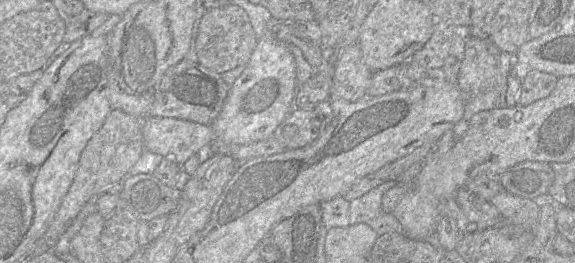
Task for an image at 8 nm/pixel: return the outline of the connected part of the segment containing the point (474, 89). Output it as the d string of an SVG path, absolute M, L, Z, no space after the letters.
M467 36L464 59L459 69L457 85L465 98L463 118L454 126L455 142L466 132L471 117L483 110L506 109L507 78L513 71L514 55L501 51L489 38Z

